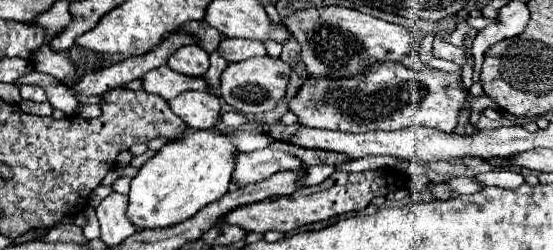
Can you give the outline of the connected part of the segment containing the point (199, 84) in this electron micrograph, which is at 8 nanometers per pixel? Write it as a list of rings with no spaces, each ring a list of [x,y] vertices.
[[[168,65],[156,67],[150,73],[142,75],[142,89],[146,93],[156,93],[162,99],[172,99],[184,91],[196,89],[196,91],[208,91],[208,83],[202,77],[182,77],[180,73],[174,73]]]

